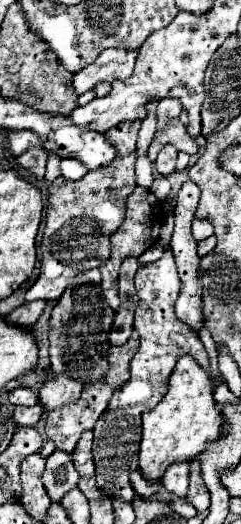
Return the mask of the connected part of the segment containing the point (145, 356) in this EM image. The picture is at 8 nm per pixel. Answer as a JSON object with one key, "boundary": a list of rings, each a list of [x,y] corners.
{"boundary":[[[169,249],[163,251],[163,257],[141,265],[135,277],[135,289],[139,295],[139,305],[135,311],[135,329],[139,331],[139,351],[131,359],[131,377],[129,381],[113,393],[103,417],[99,417],[93,433],[93,459],[97,469],[97,487],[107,497],[119,497],[121,501],[133,501],[135,491],[131,489],[129,475],[137,469],[137,451],[141,441],[141,411],[153,409],[167,391],[167,379],[181,355],[193,355],[199,365],[209,367],[209,357],[205,347],[195,331],[187,329],[183,321],[175,317],[173,305],[179,295],[179,273],[175,269],[175,259]]]}

